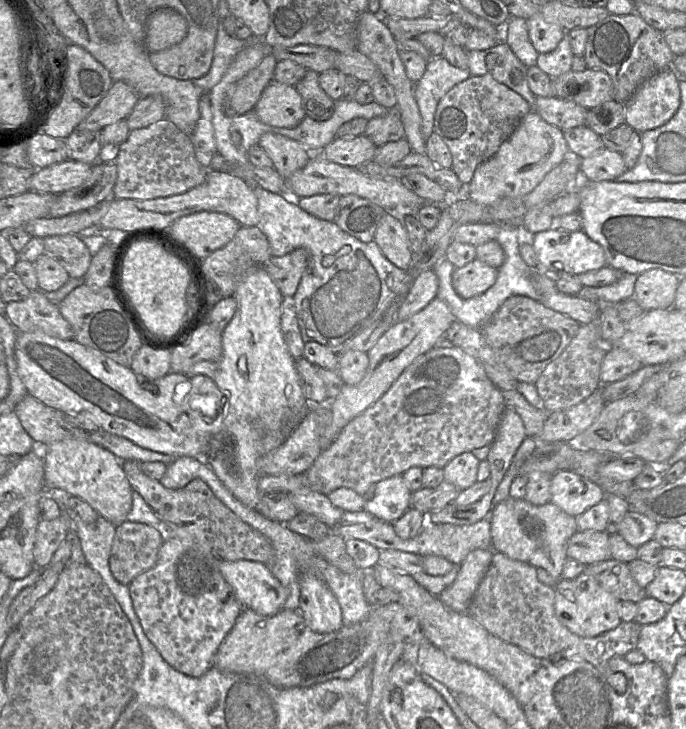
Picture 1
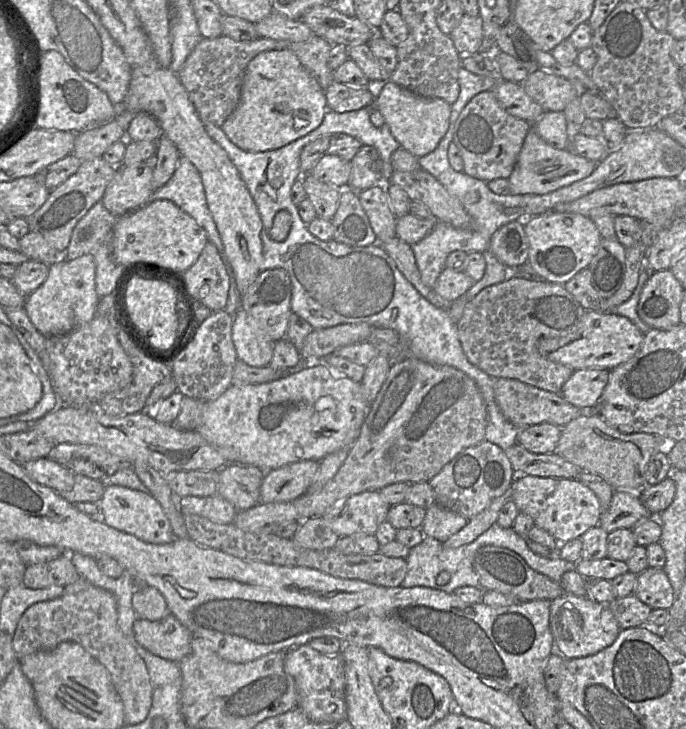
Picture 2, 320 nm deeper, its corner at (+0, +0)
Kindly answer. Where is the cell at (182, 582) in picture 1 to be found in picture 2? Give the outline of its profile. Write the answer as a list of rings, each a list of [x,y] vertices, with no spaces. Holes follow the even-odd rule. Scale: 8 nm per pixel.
[[[171,613],[158,621],[137,618],[133,624],[136,641],[152,654],[179,663],[191,652],[191,632]]]

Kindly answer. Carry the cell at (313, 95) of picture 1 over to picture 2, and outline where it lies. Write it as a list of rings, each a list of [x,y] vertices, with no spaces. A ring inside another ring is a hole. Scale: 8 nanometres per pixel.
[[[333,81],[325,90],[328,110],[338,113],[359,110],[374,102],[367,87],[354,87]]]

